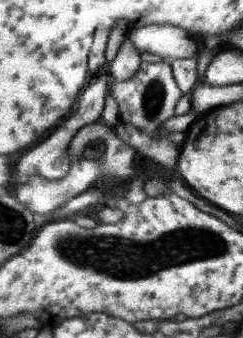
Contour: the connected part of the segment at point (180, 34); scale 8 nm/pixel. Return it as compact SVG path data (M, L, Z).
M146 24L128 32L139 52L150 52L164 60L198 59L197 41L186 30L172 24Z

